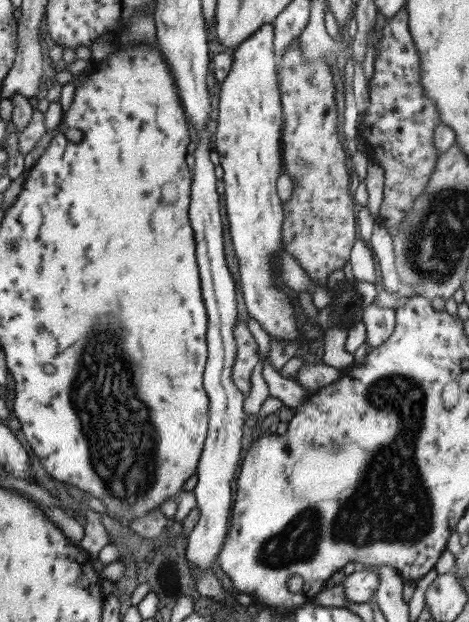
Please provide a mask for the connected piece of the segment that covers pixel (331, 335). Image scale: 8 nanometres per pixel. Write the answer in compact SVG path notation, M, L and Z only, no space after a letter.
M343 326L327 327L322 330L323 354L321 361L323 364L338 370L354 364L352 353L344 350L347 334L348 329Z

